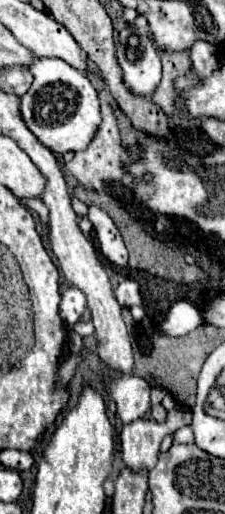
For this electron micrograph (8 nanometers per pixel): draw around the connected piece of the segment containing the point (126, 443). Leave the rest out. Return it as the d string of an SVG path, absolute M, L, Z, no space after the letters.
M173 408L163 424L153 420L135 420L123 426L121 432L121 454L123 462L131 472L151 470L157 464L159 444L173 430L191 424L191 410Z

